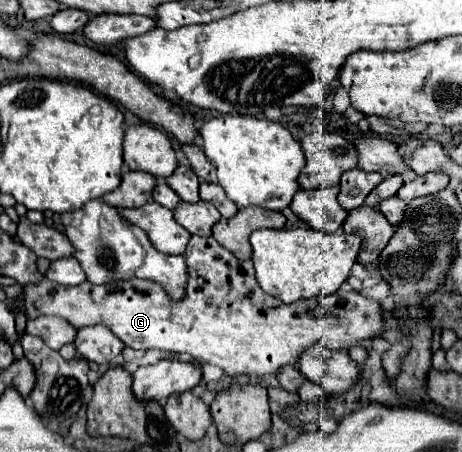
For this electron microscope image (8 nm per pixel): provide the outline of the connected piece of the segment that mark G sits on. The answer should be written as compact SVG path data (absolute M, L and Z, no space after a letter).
M192 236L190 244L184 252L186 264L188 264L188 288L186 288L186 298L180 302L168 300L168 294L164 288L158 284L150 284L150 280L118 280L118 282L108 282L108 284L88 284L82 282L78 286L62 286L62 284L52 284L52 280L40 280L40 284L26 286L24 294L16 298L20 306L24 306L28 318L36 316L60 316L68 320L76 328L84 326L94 326L94 324L104 324L108 326L128 348L136 350L150 350L158 348L166 354L190 354L192 358L202 360L204 364L216 364L220 366L226 374L238 376L238 374L276 374L280 366L284 364L296 364L300 352L304 348L310 348L316 344L322 334L330 334L330 348L334 350L346 350L362 340L372 340L376 334L382 332L382 302L378 300L368 300L360 296L358 292L350 290L338 290L330 296L314 296L308 300L296 300L292 304L284 304L272 296L268 296L254 278L252 272L252 262L250 260L238 260L222 248L212 236L200 238Z

